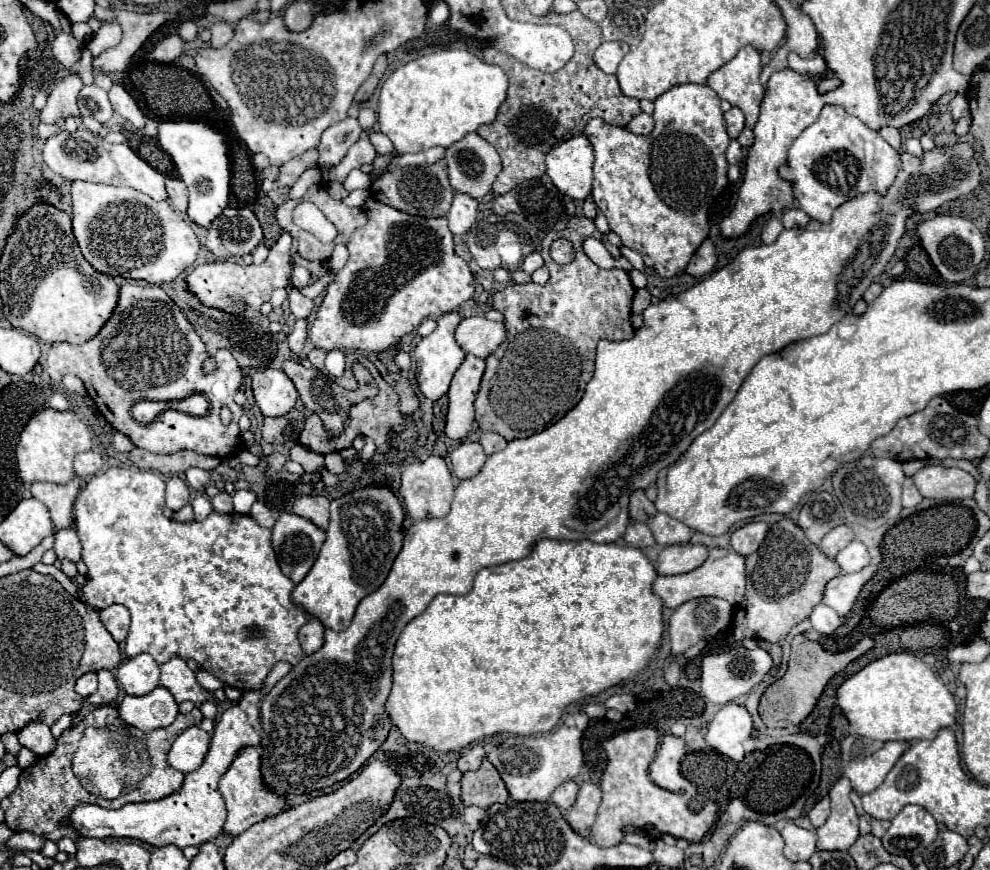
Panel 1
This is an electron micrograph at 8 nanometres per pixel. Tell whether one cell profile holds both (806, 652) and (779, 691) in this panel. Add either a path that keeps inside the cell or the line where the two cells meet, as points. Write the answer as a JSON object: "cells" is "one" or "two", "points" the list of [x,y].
{"cells":"one","points":[[798,672]]}

